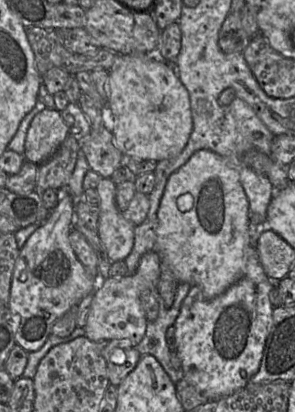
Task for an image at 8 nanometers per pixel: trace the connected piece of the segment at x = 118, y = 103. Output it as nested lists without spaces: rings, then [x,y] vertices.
[[[117,54],[108,71],[108,100],[104,125],[112,132],[114,143],[125,158],[155,162],[176,157],[185,147],[192,132],[190,96],[179,79],[173,63],[154,54]]]

